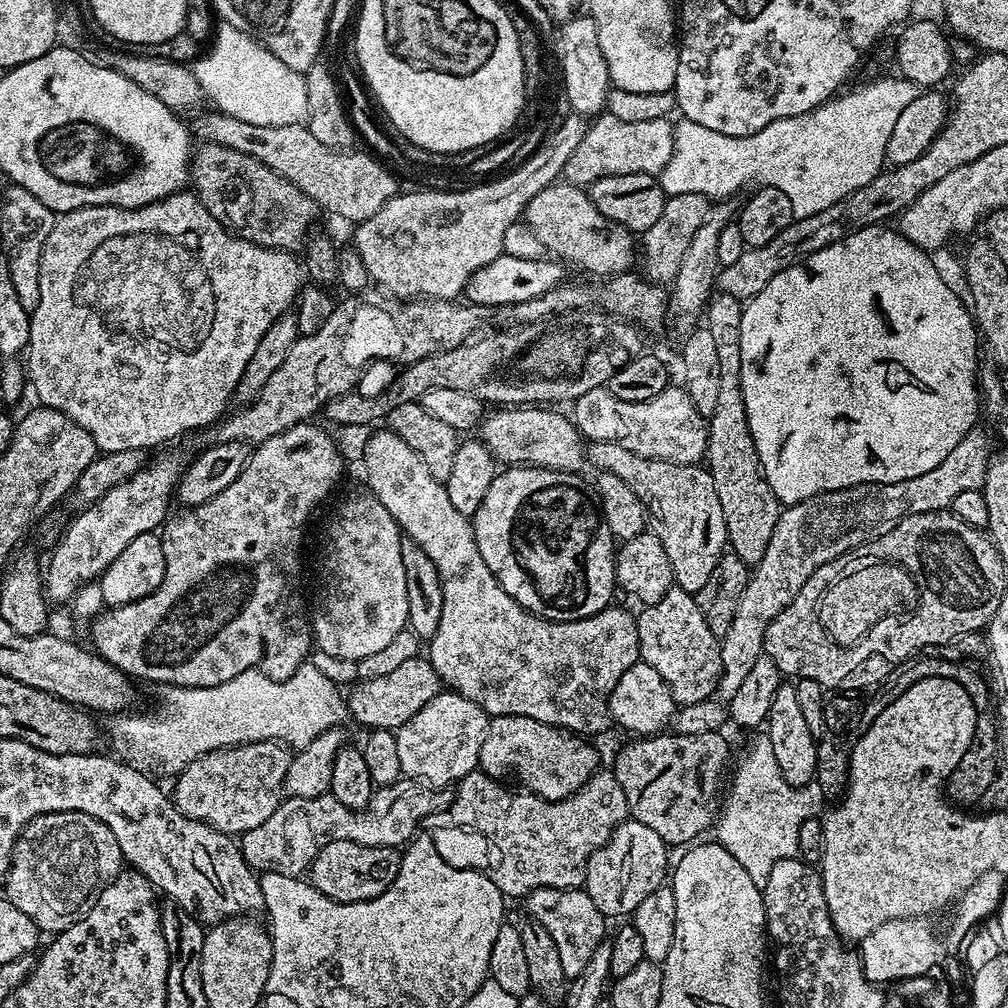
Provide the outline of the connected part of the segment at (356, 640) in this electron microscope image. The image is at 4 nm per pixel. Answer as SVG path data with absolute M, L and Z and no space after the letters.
M371 494L352 496L328 524L328 541L324 544L324 589L316 609L311 609L310 623L315 647L330 658L361 660L383 650L399 632L408 628L406 610L406 574L402 567L402 533L396 519Z

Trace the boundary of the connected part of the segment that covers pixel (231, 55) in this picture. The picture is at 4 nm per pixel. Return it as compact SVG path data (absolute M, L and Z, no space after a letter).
M225 23L215 29L211 44L212 49L205 56L191 61L190 67L205 97L213 100L219 111L242 118L242 122L250 122L253 126L290 126L307 117L304 76L290 70L282 58L262 46L253 36Z

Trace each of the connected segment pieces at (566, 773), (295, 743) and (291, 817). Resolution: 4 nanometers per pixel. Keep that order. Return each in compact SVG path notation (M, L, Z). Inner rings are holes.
M493 716L488 721L488 733L482 742L479 767L487 776L493 778L516 776L521 789L533 792L543 800L561 800L573 796L601 767L595 746L587 744L584 740L587 739L583 735L573 734L566 728L557 728L554 724L538 722L534 718Z
M311 662L301 664L300 668L294 670L294 674L290 674L290 678L286 678L285 680L272 680L266 674L253 670L238 674L238 678L230 678L230 682L222 682L218 686L206 686L205 688L177 688L175 686L168 686L161 692L164 693L160 696L160 713L158 713L157 716L147 716L144 712L138 713L137 716L128 716L132 714L113 715L111 717L112 740L116 743L116 746L120 751L125 752L125 754L122 754L127 757L129 761L135 762L137 765L143 766L145 769L157 768L160 772L172 772L171 774L180 773L180 771L190 762L194 762L194 758L198 758L202 754L213 752L219 748L233 748L239 744L274 740L277 742L283 742L289 749L299 750L306 746L310 746L310 742L314 742L314 738L318 738L318 734L322 734L331 728L341 727L341 725L345 723L343 720L345 719L347 721L350 716L348 705L345 697L342 695L341 689L334 682L330 682L330 678L326 678L326 674L321 674L318 670L318 666L314 666Z
M420 782L377 787L361 812L342 806L342 802L330 794L314 798L288 796L281 799L274 814L270 814L262 826L254 826L254 830L243 833L238 843L253 872L300 876L311 869L314 857L326 846L330 846L330 842L358 842L362 846L395 849L407 845L417 835L416 827L431 812L439 813L447 809L452 798L451 791L429 790Z

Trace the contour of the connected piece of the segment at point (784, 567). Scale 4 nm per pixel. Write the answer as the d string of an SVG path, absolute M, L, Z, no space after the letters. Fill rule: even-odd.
M973 430L934 466L934 470L918 474L918 478L889 484L859 484L787 505L781 511L778 526L774 526L774 534L770 534L770 546L766 546L762 562L751 569L748 585L734 612L734 622L730 622L730 630L726 630L720 640L722 670L720 681L716 683L719 699L727 702L734 698L746 673L764 655L764 639L770 622L794 602L798 590L806 586L814 570L866 542L877 540L882 534L890 534L890 530L910 514L943 512L951 509L958 494L983 489L989 459L987 438L980 430Z

